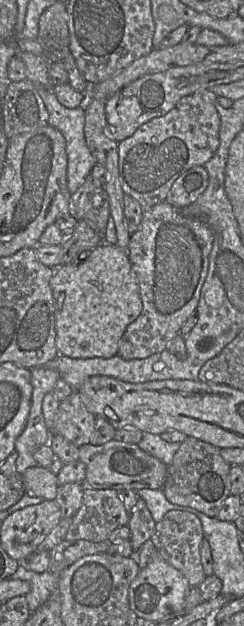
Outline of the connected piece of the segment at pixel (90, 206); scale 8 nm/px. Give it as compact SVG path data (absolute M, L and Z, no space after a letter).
M90 175L86 178L85 182L76 190L76 192L74 194L71 195L71 200L70 200L70 214L77 220L83 220L85 222L87 222L89 224L90 227L92 227L102 238L102 242L103 242L103 236L107 227L107 223L108 223L108 219L110 217L110 206L109 206L109 198L108 198L108 194L107 192L102 188L99 187L97 185L94 184L94 182L92 181Z

